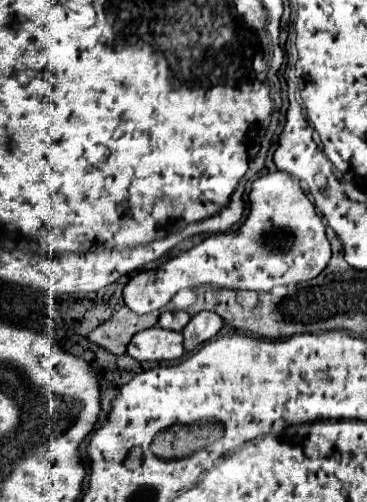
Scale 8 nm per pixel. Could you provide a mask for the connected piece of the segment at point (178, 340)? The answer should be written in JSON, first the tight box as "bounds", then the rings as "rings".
{"bounds":[128,326,184,362],"rings":[[[154,326],[132,338],[132,342],[128,344],[128,356],[132,356],[138,362],[176,360],[184,354],[182,342],[184,338],[180,332],[170,332],[160,326]]]}

